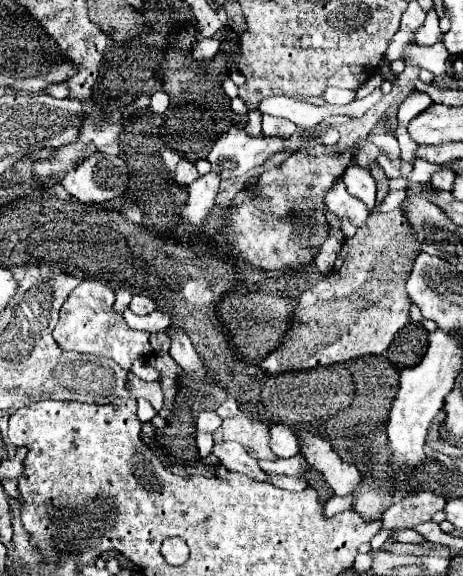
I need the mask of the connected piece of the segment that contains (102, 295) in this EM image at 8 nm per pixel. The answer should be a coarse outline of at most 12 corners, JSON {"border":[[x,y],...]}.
{"border":[[82,281],[60,309],[56,343],[114,359],[150,351],[114,309],[114,291]]}

